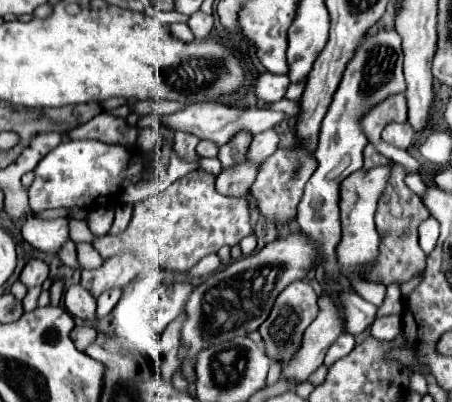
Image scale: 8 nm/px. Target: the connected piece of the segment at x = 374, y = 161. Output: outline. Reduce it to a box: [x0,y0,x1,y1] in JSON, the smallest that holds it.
[364,144,394,168]

